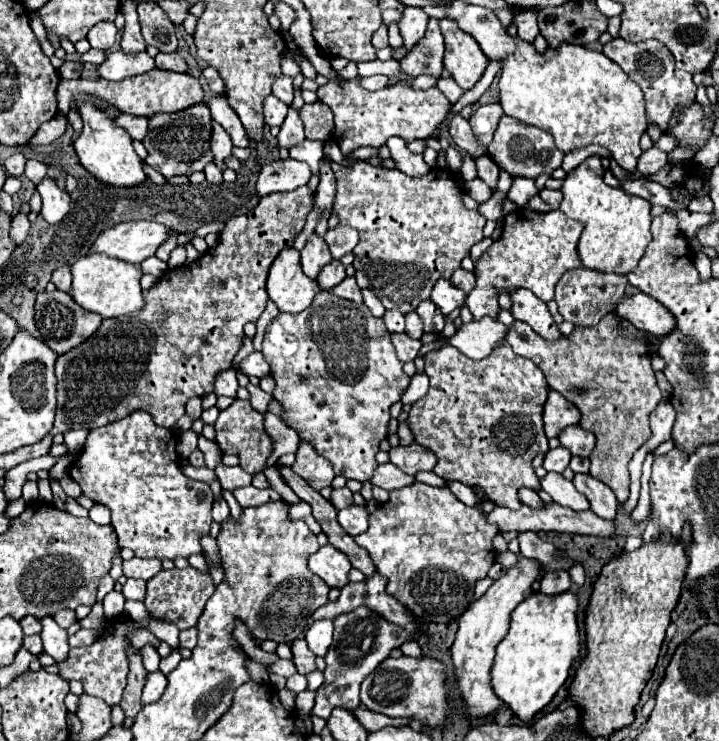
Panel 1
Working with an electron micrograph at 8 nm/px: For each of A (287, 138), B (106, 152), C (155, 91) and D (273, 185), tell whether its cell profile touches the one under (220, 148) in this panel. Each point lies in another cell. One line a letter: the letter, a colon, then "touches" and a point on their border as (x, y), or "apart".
A: apart
B: apart
C: apart
D: apart

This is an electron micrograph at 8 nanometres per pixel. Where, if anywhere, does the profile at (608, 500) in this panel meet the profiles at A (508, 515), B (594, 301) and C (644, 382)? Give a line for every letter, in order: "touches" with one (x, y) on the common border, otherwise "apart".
A: touches (600, 517)
B: apart
C: touches (605, 485)

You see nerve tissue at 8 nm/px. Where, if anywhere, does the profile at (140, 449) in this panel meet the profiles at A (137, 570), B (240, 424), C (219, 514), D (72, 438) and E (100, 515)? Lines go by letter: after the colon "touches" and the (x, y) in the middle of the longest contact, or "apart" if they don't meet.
A: touches (148, 558)
B: apart
C: touches (211, 508)
D: touches (84, 443)
E: touches (108, 508)

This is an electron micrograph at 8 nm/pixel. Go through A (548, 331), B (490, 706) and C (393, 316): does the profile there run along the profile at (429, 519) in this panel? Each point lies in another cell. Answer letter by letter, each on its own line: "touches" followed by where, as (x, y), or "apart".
A: apart
B: touches (466, 609)
C: apart

